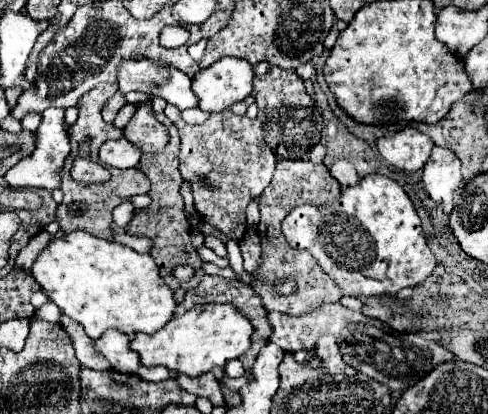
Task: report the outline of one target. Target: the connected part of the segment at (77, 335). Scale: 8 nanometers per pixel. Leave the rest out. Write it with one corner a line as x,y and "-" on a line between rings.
62,313
62,325
64,325
64,329
68,331
68,337
72,339
72,345
74,345
74,351
76,351
78,361
80,361
84,367
88,367
88,369
100,369
100,371
102,371
102,369
110,369
110,363
106,361
106,357
102,357
102,355
96,351
94,339
86,337
84,329
82,329
76,321
72,321
70,317
66,317
66,315

